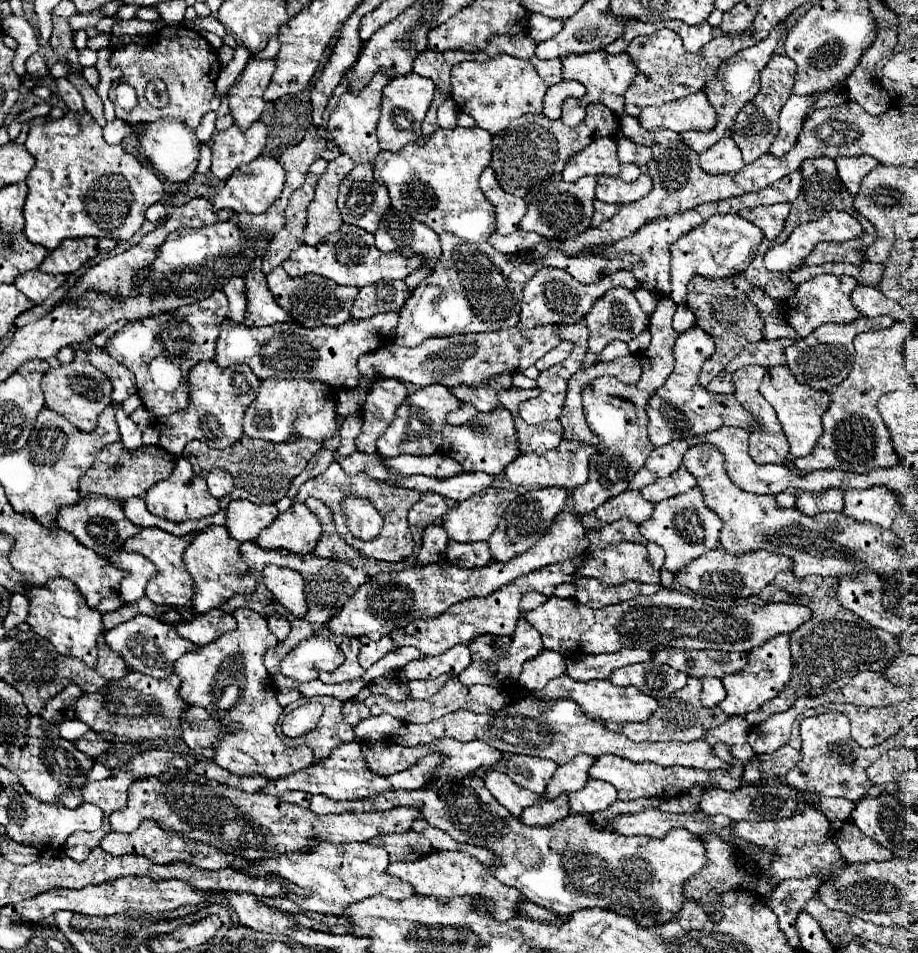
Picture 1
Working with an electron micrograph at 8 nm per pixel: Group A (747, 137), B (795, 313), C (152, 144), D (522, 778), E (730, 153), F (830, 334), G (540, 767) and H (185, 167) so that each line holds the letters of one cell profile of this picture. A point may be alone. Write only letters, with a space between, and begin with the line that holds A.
A
B
C H
D G
E
F

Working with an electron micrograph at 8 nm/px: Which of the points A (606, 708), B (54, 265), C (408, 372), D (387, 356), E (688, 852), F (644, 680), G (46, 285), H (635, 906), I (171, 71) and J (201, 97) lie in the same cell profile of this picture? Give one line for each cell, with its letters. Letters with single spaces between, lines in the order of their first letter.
A
B
C D
E H
F
G
I J

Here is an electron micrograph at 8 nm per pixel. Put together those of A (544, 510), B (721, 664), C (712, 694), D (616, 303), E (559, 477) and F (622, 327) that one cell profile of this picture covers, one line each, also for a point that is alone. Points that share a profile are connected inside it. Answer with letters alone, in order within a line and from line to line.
A
B
C
D F
E

